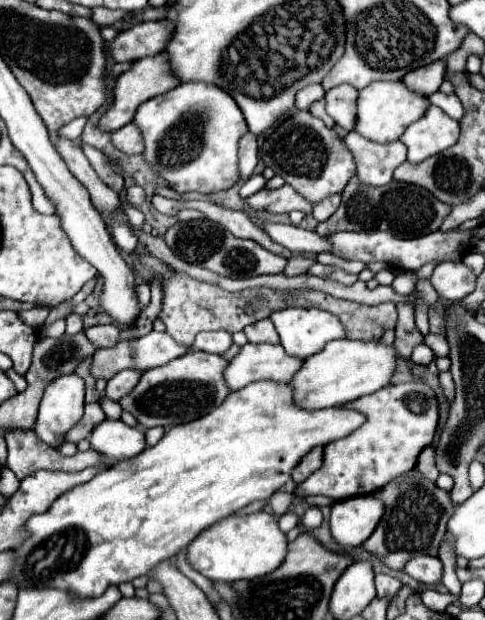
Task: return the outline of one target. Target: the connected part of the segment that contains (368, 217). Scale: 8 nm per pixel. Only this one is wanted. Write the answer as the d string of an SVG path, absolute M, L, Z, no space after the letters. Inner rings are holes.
M356 176L356 178L350 178L348 186L344 188L342 204L338 212L326 222L318 224L314 232L318 232L320 236L330 236L340 230L376 230L378 228L378 230L390 232L394 226L394 236L416 238L416 236L426 236L430 232L436 232L442 220L448 216L450 208L452 206L446 206L422 186L396 182L396 180L386 186L362 186L362 182L358 182L358 176ZM360 206L362 206L362 218L360 218Z

